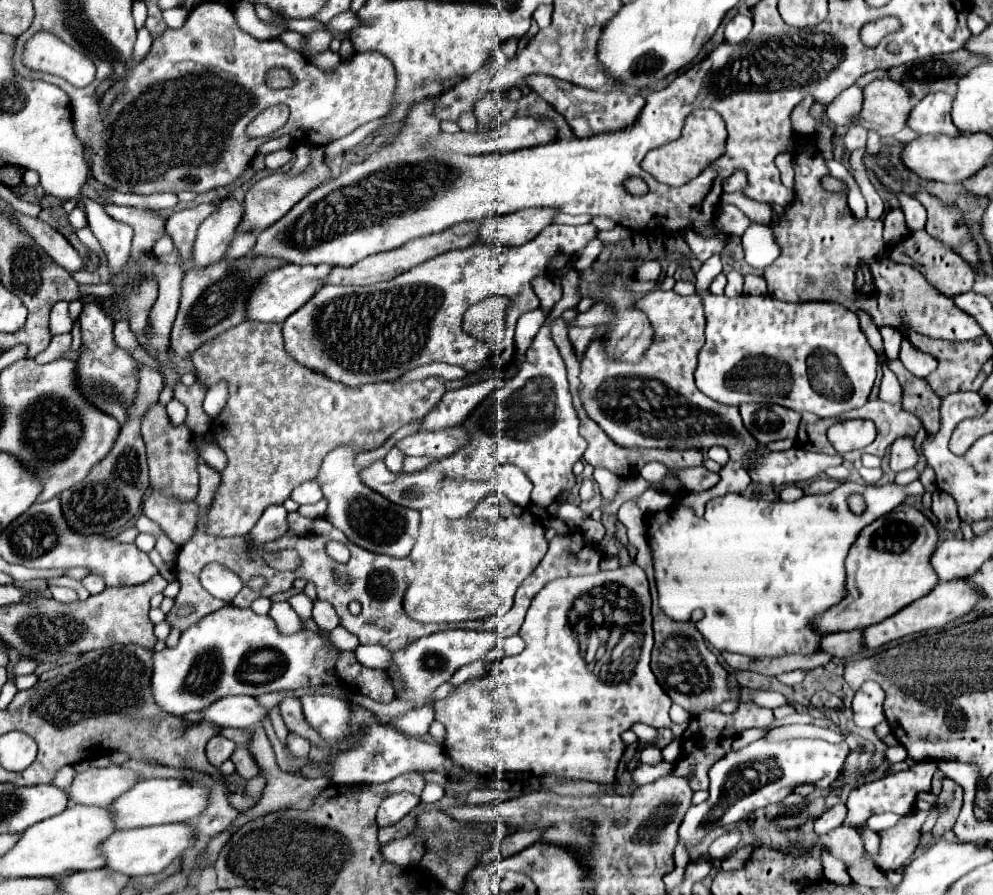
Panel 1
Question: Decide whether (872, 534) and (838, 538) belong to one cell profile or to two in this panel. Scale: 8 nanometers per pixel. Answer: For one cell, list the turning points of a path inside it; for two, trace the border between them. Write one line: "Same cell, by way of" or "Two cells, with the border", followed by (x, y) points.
Two cells, with the border (848, 592), (845, 561), (860, 532), (868, 524), (880, 518), (880, 516), (885, 516), (888, 512), (892, 512), (892, 510), (905, 503)

